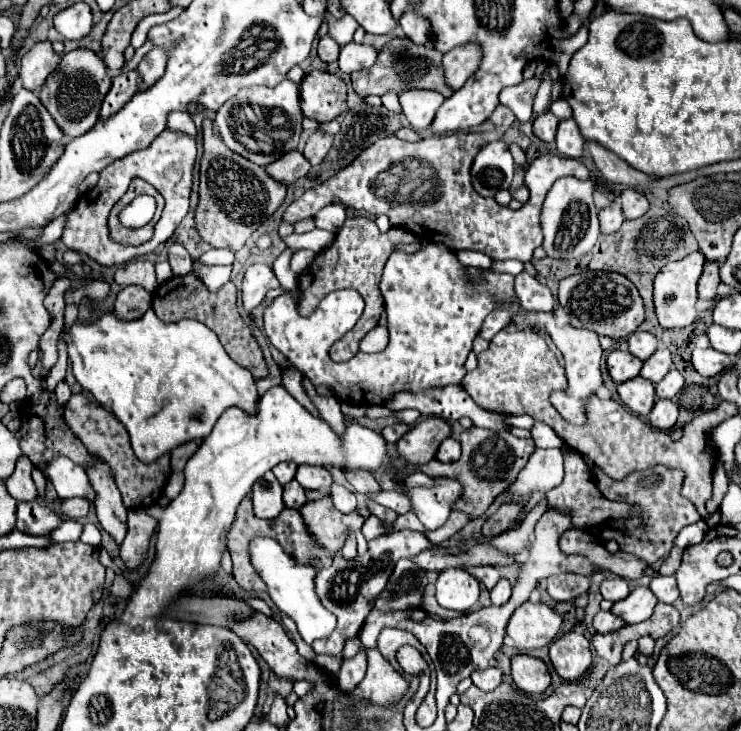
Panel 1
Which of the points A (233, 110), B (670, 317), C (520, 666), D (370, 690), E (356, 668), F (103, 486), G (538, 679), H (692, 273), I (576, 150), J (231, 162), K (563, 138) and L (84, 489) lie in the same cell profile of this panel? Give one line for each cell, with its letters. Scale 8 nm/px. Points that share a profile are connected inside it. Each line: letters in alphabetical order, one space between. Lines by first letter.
A
B H
C G
D
E
F
I K
J
L

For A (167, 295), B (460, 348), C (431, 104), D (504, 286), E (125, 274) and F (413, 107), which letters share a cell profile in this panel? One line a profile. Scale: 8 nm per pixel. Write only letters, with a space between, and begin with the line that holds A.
A
B D
C F
E

